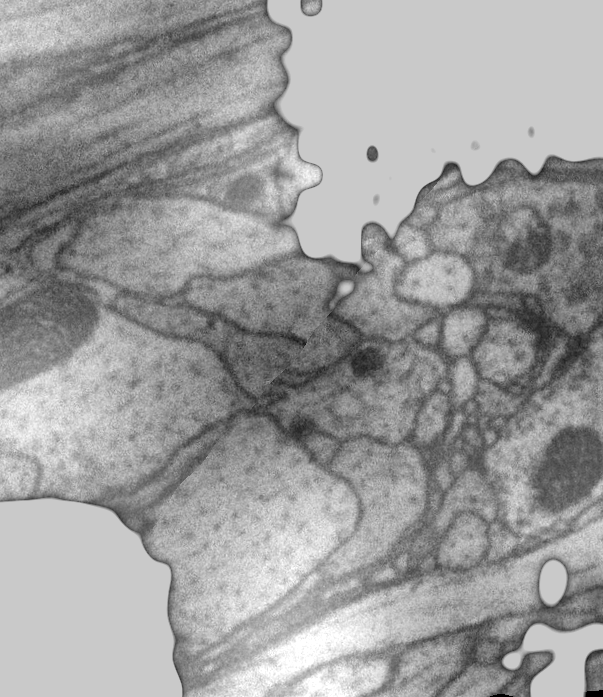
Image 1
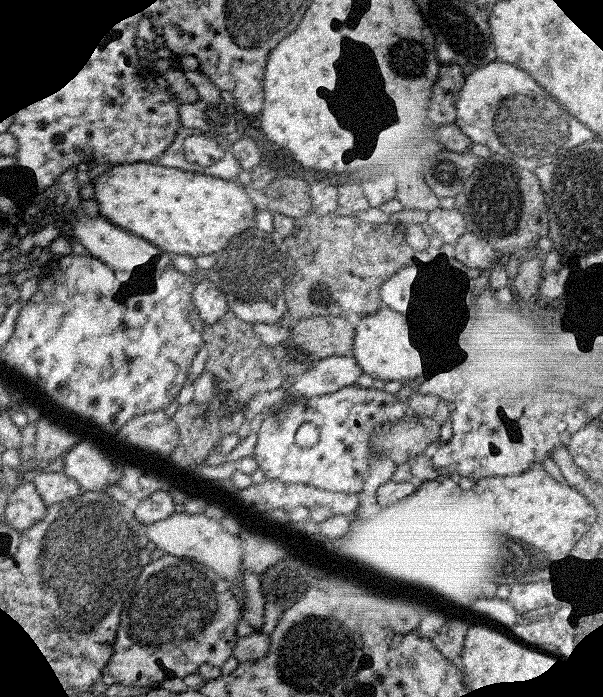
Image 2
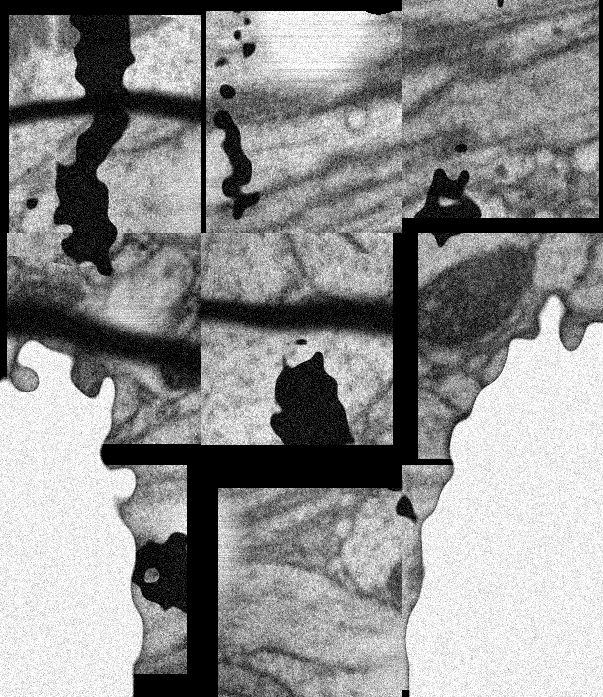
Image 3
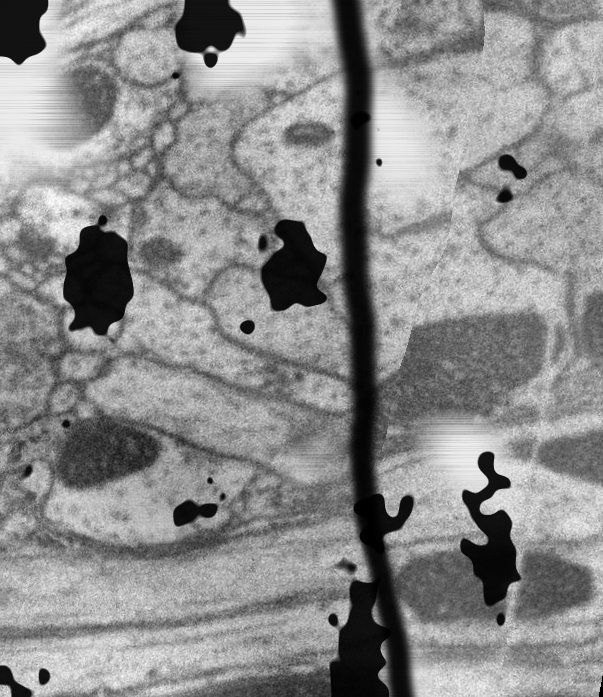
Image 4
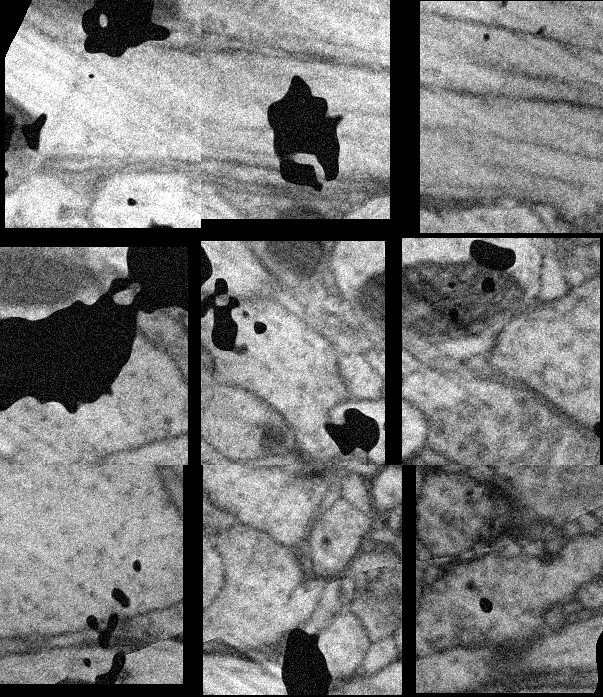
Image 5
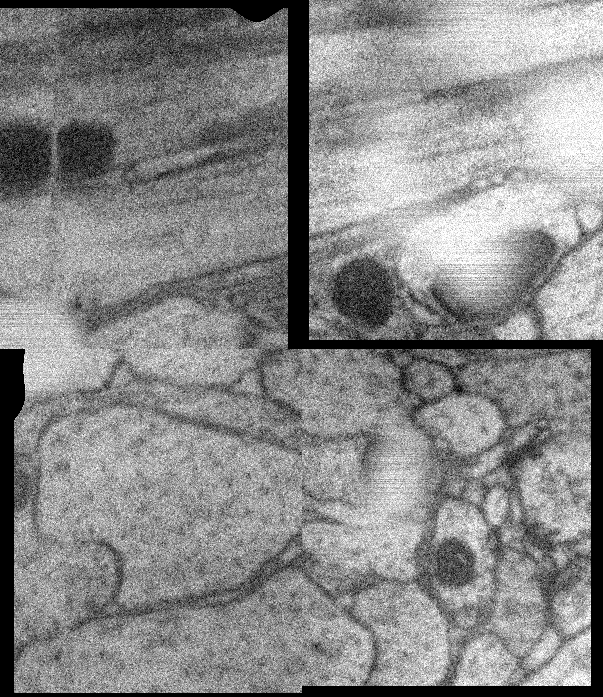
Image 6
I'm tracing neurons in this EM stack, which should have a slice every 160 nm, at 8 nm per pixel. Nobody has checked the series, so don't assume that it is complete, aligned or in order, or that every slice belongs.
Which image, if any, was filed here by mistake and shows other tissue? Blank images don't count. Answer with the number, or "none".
2

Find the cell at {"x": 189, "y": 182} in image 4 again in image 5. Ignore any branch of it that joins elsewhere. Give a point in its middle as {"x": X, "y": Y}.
{"x": 250, "y": 612}

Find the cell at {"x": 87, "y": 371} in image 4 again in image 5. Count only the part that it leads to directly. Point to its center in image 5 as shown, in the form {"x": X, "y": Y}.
{"x": 364, "y": 384}

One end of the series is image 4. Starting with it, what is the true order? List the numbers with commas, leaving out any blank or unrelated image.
4, 3, 1, 5, 6

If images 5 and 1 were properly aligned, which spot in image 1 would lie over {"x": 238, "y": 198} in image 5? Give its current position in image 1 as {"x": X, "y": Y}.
{"x": 176, "y": 193}

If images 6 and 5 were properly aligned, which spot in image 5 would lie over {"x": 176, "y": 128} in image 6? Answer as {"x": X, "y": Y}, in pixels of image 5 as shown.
{"x": 219, "y": 6}

